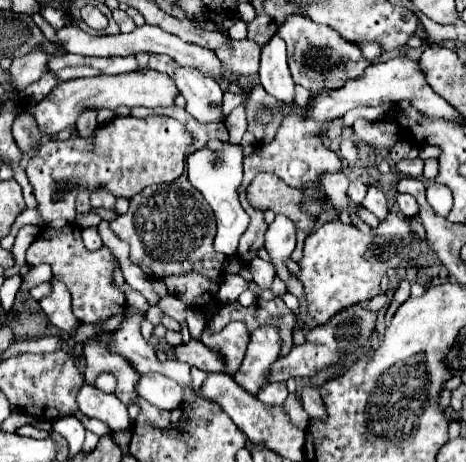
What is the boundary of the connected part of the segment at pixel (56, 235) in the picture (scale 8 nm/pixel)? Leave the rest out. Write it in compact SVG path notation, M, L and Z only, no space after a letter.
M66 225L62 229L44 227L44 231L38 235L38 239L28 247L26 261L30 265L34 263L50 263L54 271L54 279L62 281L68 291L72 293L72 311L76 319L82 323L102 323L110 319L116 313L122 313L124 295L120 287L114 285L114 261L108 247L102 247L100 251L88 251L84 247L79 231L74 225Z

